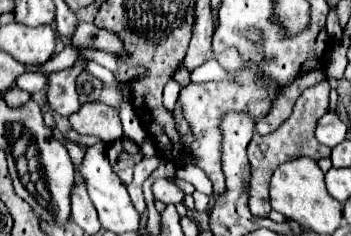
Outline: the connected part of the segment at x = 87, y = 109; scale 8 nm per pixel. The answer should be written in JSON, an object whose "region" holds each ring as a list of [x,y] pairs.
{"region":[[[102,102],[84,104],[78,112],[70,116],[70,124],[76,132],[98,136],[104,142],[114,142],[122,136],[122,122],[118,110]]]}

